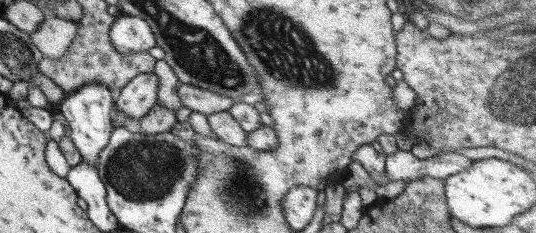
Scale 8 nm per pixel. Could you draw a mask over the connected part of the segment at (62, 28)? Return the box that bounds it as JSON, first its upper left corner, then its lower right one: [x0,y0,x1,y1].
[29,16,78,59]

